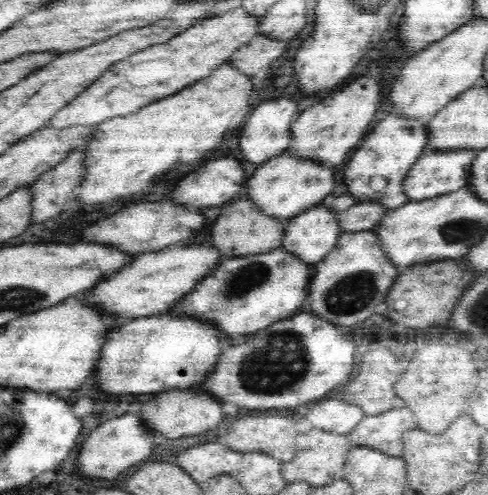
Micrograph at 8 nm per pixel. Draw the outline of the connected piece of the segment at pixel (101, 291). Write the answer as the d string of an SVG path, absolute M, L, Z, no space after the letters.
M169 247L157 253L143 253L133 263L125 265L117 275L99 281L93 293L83 295L85 304L121 317L147 317L165 315L173 311L187 293L195 289L199 281L211 275L211 271L221 261L221 253L215 247Z

